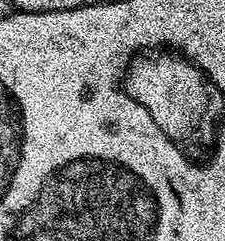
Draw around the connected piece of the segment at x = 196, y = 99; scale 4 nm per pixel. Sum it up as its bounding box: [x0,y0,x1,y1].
[122,53,208,143]

